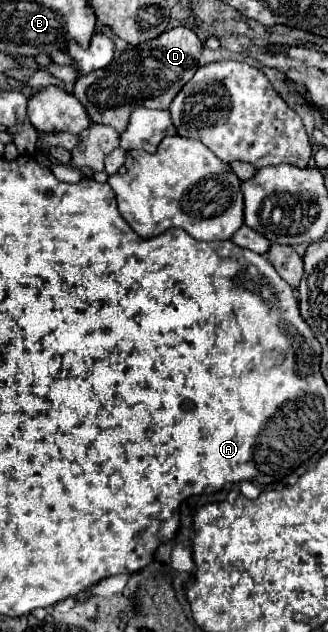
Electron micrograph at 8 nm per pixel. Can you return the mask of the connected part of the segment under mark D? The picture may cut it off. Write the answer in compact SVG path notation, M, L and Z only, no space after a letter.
M174 27L152 41L144 41L144 45L130 47L130 51L128 47L122 49L118 43L110 65L122 65L122 73L114 73L104 67L80 75L76 79L72 95L76 95L76 99L86 107L86 113L92 123L110 125L118 133L122 133L128 125L132 105L142 105L148 109L168 109L172 97L176 97L182 85L188 83L196 73L202 49L204 43L190 27Z

